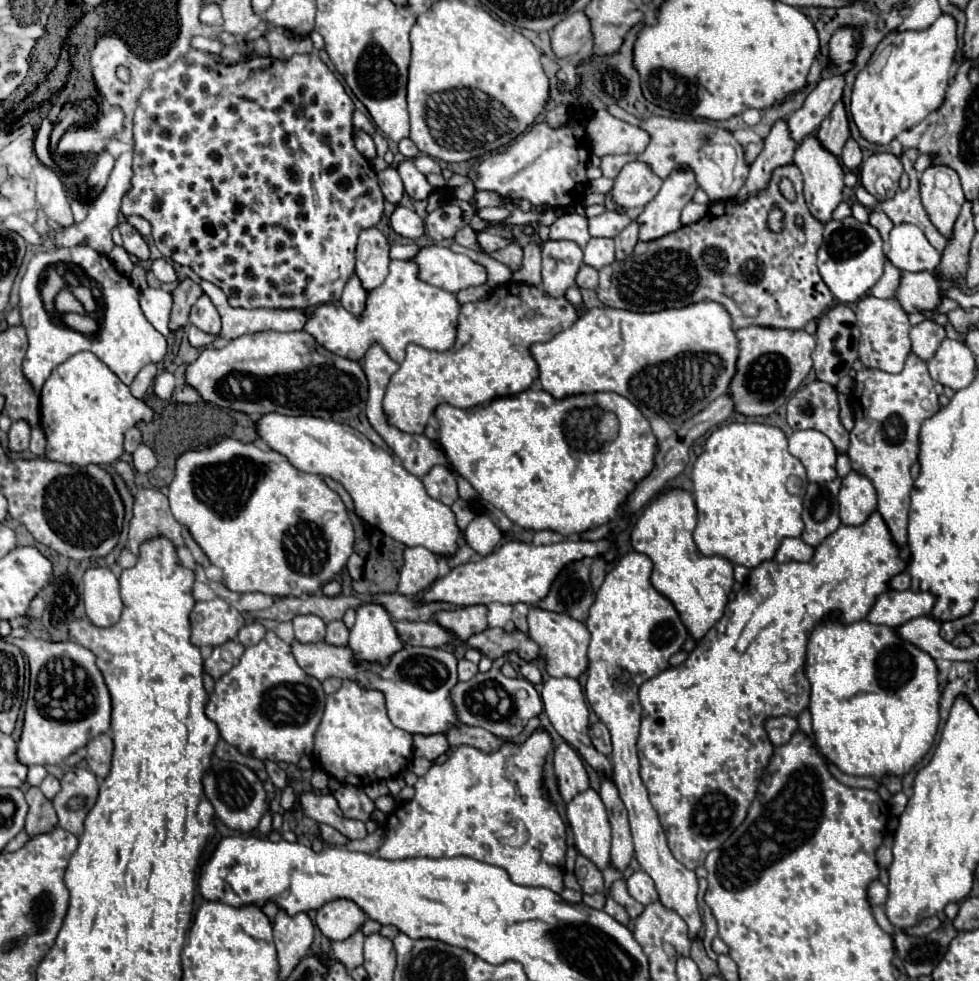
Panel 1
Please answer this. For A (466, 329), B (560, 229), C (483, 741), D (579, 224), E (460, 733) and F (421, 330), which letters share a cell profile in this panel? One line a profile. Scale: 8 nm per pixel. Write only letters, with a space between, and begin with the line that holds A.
A
B D
C E
F

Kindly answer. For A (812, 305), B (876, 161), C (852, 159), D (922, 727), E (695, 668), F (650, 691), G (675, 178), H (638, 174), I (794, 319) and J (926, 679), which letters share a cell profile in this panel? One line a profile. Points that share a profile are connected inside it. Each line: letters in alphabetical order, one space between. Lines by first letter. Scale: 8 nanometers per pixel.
A I
B
C
D J
E F
G
H

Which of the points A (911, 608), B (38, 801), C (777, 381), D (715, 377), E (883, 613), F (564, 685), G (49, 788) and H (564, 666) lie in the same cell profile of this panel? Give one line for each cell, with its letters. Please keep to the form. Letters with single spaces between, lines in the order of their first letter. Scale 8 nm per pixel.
A E
B
C
D
F
G
H

